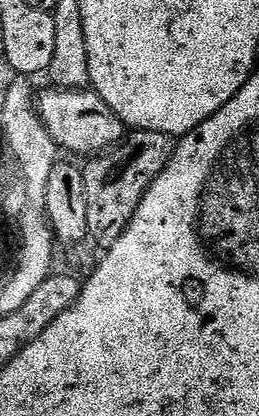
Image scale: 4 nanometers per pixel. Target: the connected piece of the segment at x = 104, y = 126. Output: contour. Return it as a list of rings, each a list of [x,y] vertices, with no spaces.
[[[56,86],[49,89],[49,92],[39,93],[35,109],[58,149],[91,158],[116,147],[124,139],[125,124],[120,121],[118,114],[114,114],[114,110],[110,110],[110,106],[106,106],[106,102],[102,102],[99,94],[91,90]]]

